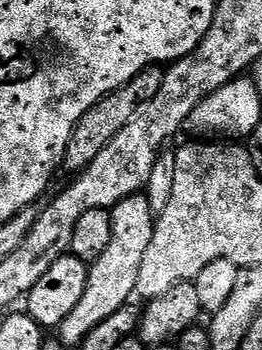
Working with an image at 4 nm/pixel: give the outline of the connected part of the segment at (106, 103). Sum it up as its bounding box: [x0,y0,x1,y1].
[63,66,163,173]

